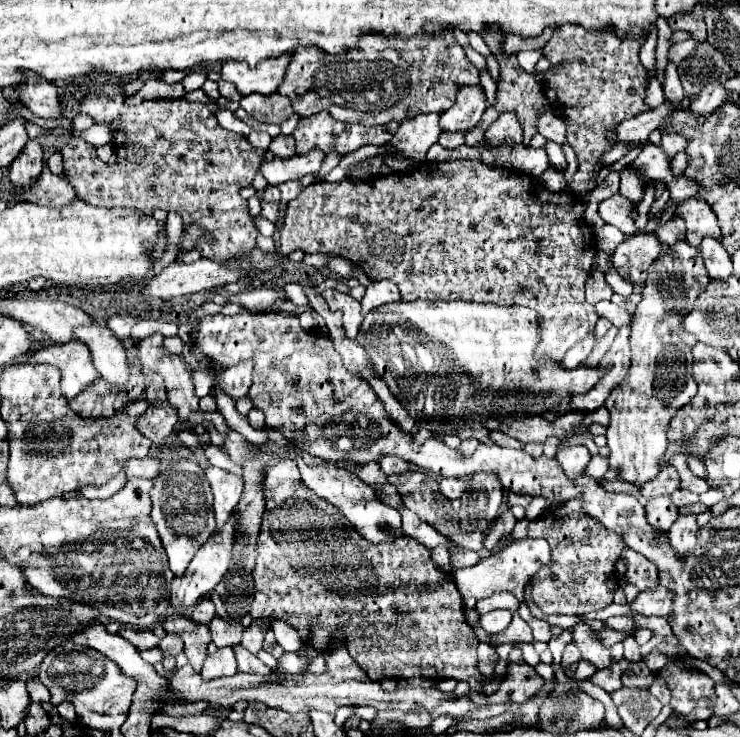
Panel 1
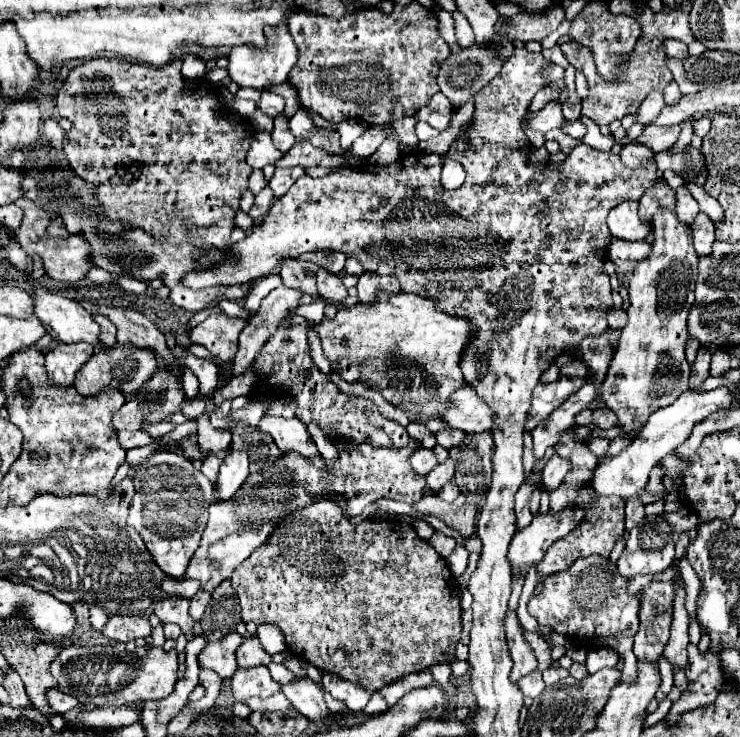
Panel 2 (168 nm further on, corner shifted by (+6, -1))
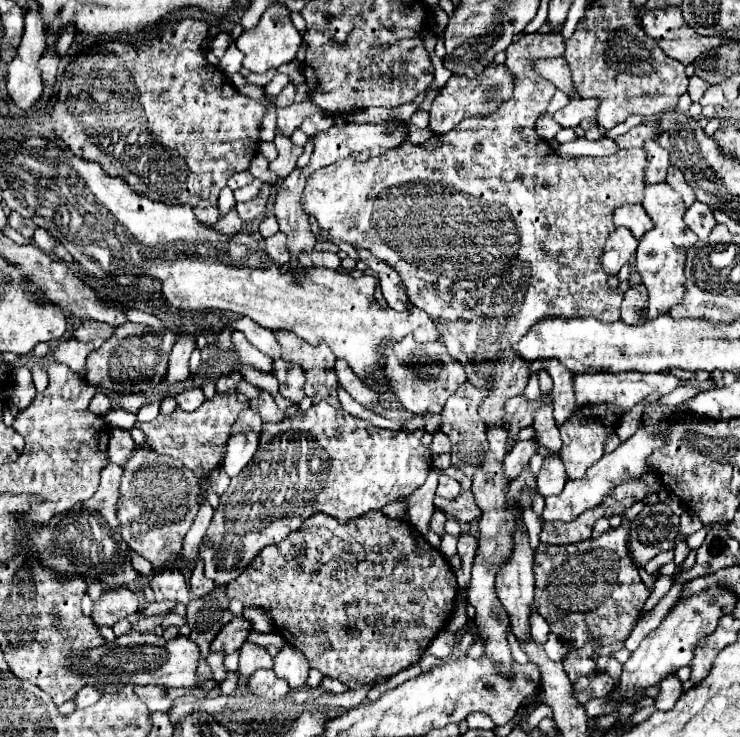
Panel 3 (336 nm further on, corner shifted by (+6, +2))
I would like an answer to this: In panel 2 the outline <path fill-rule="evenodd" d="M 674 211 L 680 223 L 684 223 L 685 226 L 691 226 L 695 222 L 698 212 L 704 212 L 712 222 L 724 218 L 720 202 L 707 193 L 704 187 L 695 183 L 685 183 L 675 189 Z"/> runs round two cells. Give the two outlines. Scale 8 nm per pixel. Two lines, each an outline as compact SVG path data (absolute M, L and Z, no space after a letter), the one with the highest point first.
M685 183L685 186L688 188L694 199L696 199L701 212L708 215L712 222L717 222L717 220L723 220L724 211L723 206L720 202L714 199L704 187L699 187L695 183Z
M684 184L675 189L674 211L680 223L684 223L685 226L691 226L695 222L698 212L701 212L696 199Z

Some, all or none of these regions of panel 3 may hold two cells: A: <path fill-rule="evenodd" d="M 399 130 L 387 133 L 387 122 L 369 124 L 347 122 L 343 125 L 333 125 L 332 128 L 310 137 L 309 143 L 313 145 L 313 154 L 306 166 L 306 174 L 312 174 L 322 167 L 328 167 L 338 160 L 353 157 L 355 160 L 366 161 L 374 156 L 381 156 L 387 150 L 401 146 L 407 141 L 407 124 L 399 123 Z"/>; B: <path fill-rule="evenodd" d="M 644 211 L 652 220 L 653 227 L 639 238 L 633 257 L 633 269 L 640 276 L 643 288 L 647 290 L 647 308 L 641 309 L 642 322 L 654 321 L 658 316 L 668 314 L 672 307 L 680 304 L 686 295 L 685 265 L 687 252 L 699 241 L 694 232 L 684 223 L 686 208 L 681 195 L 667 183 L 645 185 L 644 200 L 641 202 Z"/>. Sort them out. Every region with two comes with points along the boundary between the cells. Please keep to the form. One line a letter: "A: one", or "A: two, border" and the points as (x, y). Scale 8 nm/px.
A: one
B: one

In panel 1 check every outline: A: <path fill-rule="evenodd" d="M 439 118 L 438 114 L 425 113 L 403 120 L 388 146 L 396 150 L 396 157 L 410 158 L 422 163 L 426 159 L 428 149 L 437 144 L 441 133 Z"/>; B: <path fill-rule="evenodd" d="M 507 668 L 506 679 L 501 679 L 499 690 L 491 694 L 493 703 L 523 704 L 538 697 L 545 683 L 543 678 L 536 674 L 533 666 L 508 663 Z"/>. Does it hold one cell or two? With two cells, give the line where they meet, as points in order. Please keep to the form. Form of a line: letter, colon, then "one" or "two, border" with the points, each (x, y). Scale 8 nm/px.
A: one
B: one

